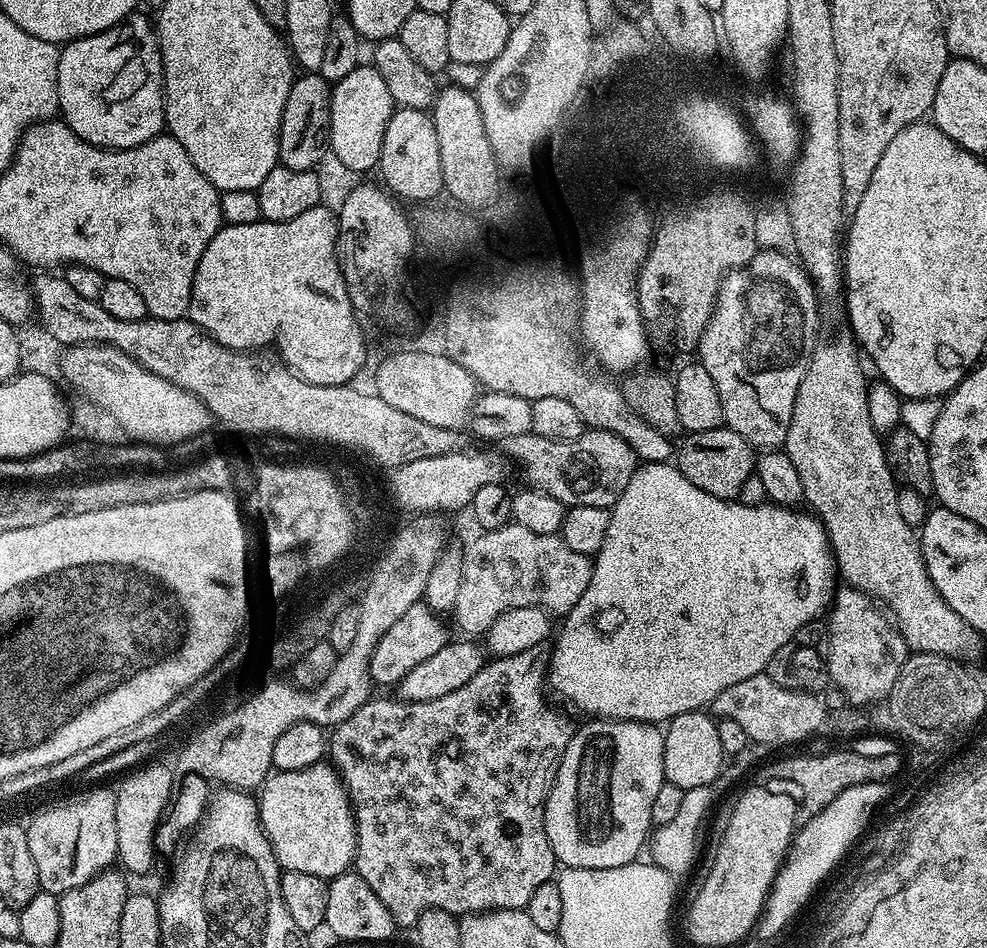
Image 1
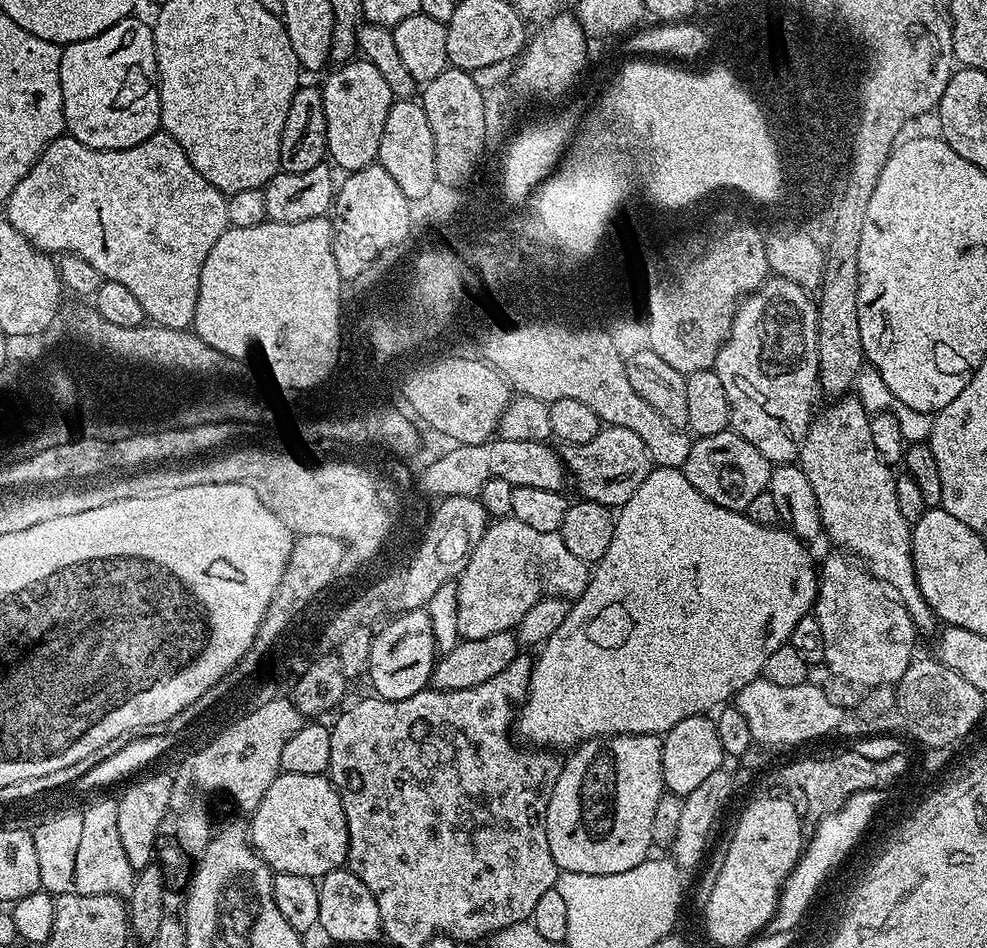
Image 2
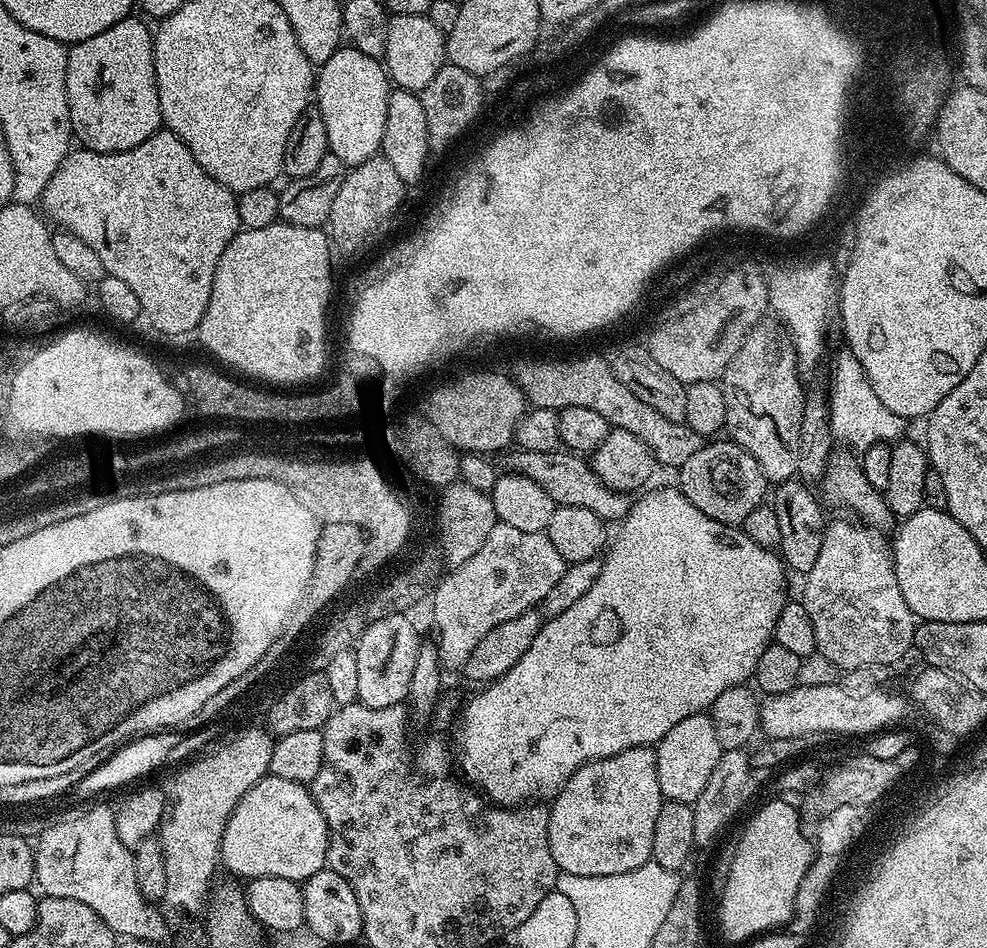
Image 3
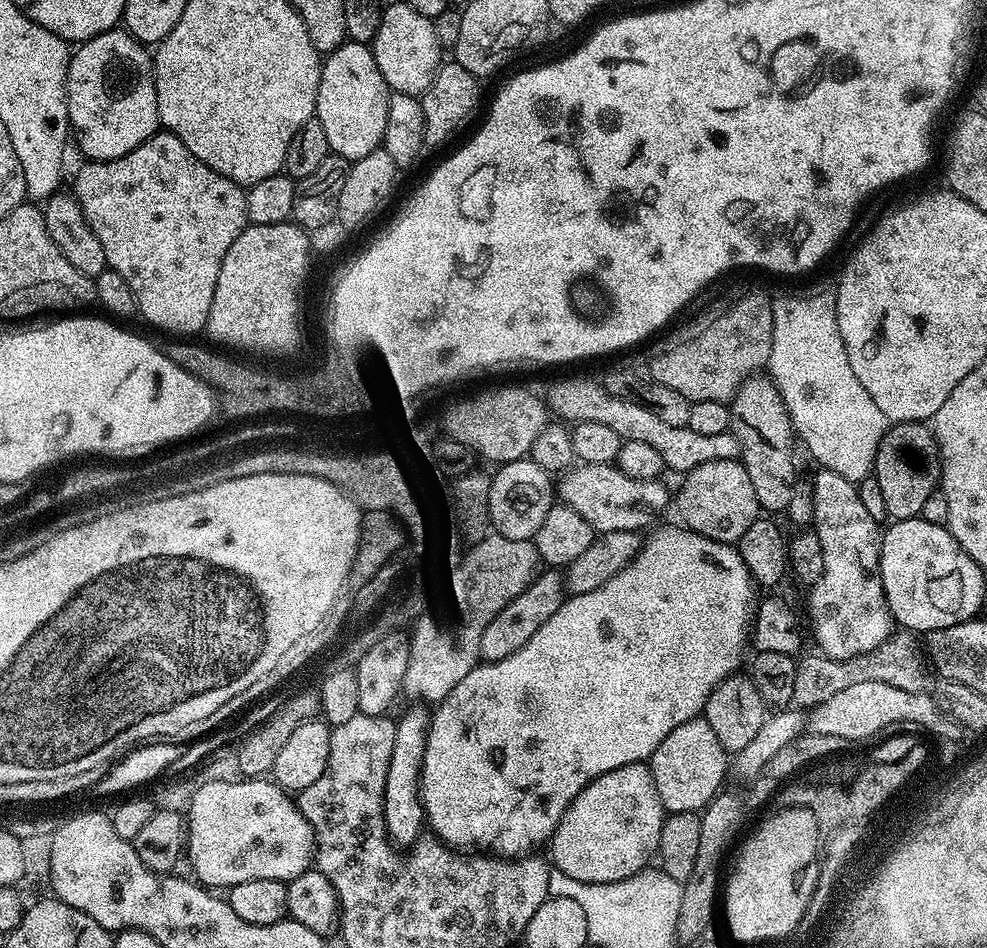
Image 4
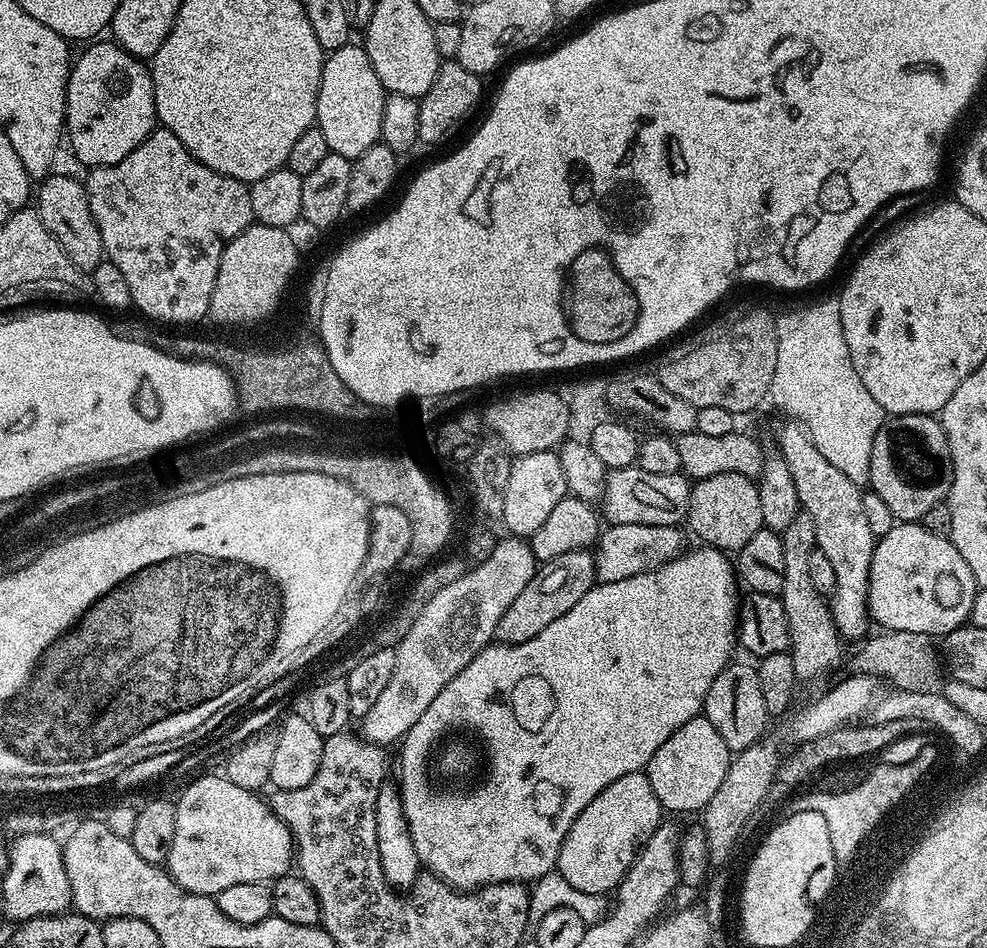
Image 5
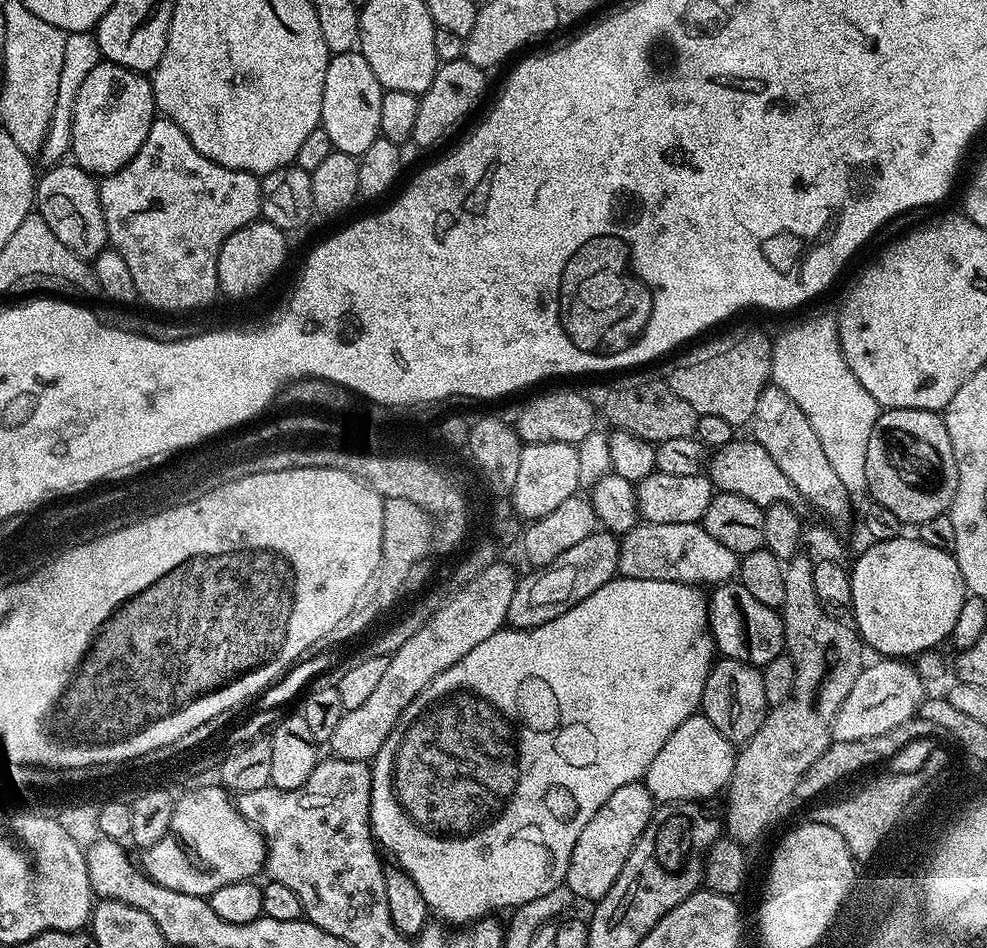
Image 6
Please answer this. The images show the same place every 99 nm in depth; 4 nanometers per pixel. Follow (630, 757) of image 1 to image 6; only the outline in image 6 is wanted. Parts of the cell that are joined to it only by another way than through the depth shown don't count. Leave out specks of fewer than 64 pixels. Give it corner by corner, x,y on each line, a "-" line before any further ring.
642,783
627,784
622,790
614,790
606,802
586,822
582,834
578,834
578,842
574,842
574,854
570,854
568,879
566,887
573,897
595,902
600,900
614,886
618,874
622,874
622,866
626,866
626,858
630,850
638,842
642,830
650,822
654,811
654,801
648,787

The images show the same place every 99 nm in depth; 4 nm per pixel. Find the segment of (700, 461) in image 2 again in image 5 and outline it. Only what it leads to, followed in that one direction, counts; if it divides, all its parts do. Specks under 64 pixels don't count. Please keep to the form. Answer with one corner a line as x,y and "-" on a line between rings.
737,472
714,474
714,478
698,480
692,484
690,506
686,517
687,531
697,536
701,545
718,548
725,554
739,552
750,537
764,527
762,522
762,498
757,481

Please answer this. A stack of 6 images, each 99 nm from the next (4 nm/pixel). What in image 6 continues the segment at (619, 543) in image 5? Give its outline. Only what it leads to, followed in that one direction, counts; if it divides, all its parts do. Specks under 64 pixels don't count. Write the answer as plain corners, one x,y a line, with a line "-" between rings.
666,522
665,524
637,523
635,528
623,533
620,540
619,575
626,580
665,580
666,582
682,582
693,586
715,586
729,583
737,575
738,557
736,553
726,550
722,542
710,538
703,523

